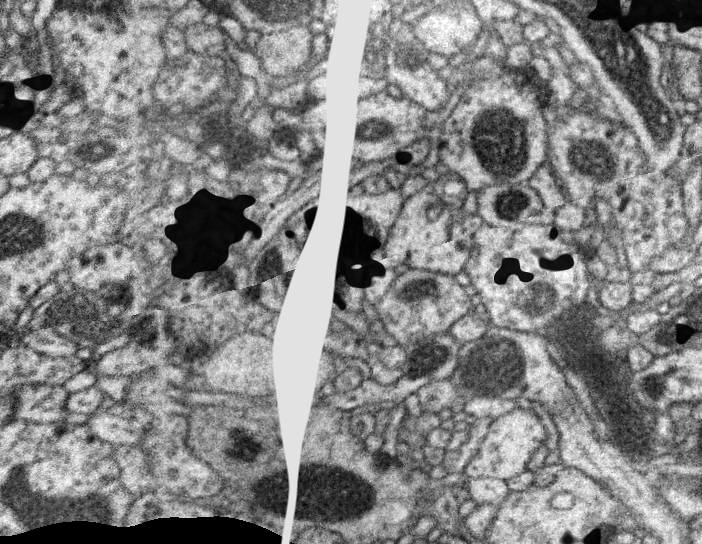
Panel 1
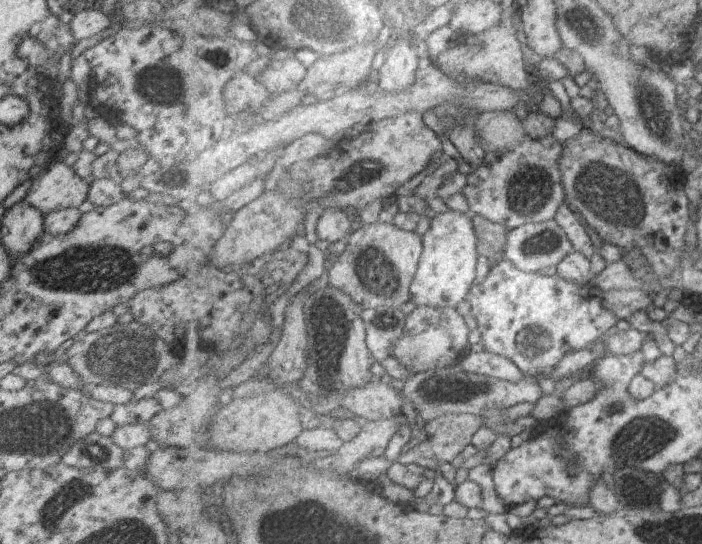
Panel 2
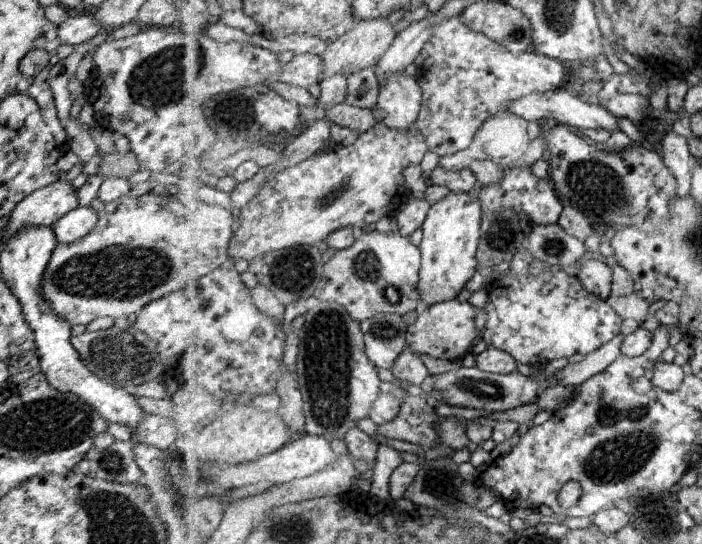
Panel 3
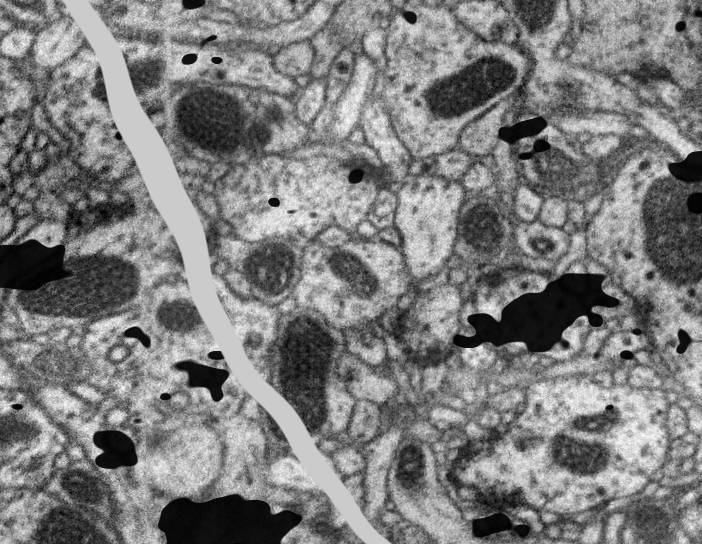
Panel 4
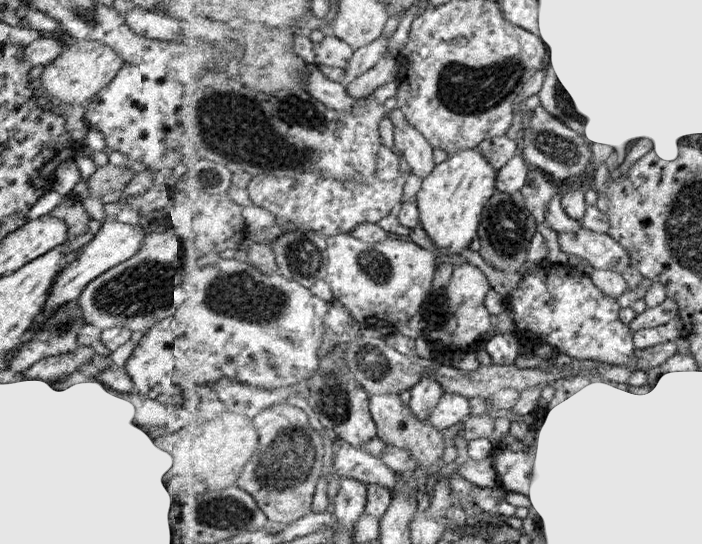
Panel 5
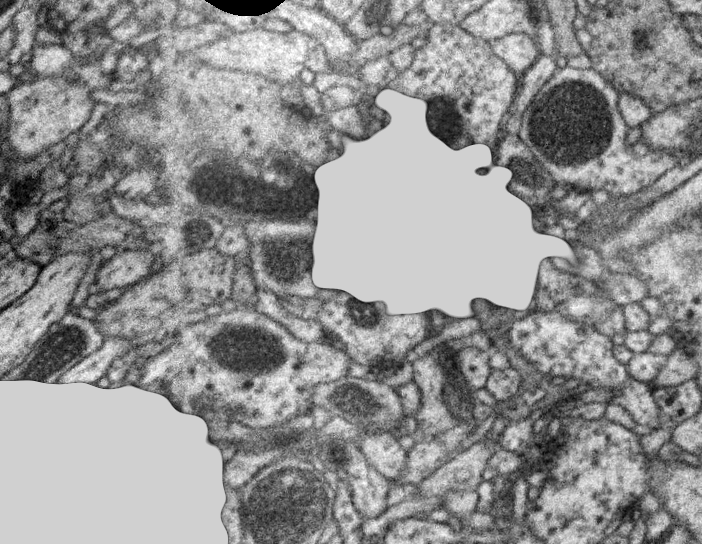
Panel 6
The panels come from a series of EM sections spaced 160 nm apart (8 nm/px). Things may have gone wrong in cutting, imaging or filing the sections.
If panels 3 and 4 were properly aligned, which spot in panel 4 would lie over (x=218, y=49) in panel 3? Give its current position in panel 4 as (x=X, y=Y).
(x=195, y=43)

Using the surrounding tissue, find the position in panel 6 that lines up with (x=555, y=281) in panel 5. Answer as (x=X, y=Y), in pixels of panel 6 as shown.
(x=547, y=313)

